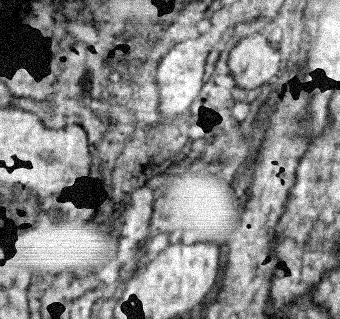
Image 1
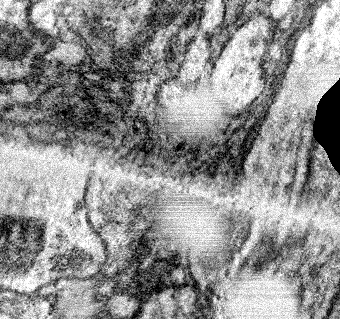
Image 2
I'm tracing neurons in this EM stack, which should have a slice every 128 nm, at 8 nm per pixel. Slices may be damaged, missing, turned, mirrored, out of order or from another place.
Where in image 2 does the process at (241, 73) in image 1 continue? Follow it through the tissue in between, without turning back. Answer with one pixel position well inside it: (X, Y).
(237, 78)

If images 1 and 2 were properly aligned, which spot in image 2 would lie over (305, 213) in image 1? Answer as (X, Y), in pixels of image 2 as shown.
(293, 254)

